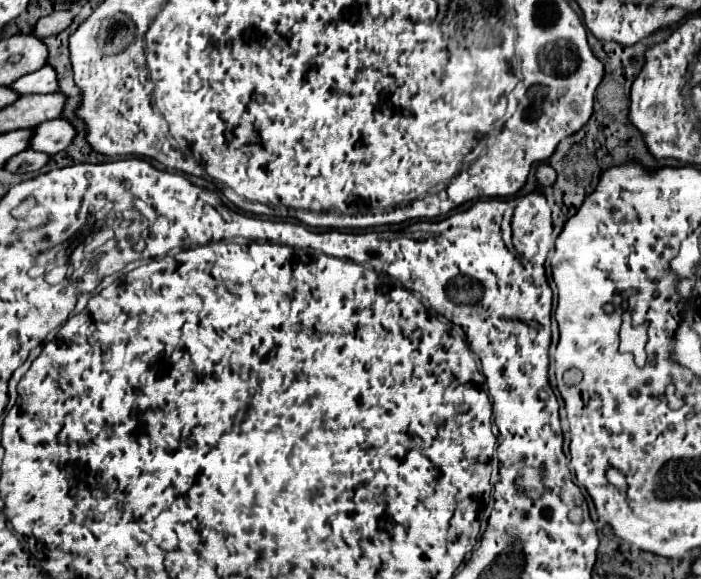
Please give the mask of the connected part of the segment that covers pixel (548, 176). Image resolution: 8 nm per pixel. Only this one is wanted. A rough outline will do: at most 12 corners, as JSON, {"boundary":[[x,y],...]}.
{"boundary":[[548,163],[536,169],[538,183],[554,183],[556,171]]}

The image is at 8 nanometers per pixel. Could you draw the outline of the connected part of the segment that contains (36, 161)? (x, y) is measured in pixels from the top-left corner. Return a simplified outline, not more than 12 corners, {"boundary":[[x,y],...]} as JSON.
{"boundary":[[34,149],[14,155],[4,165],[12,173],[38,171],[50,163]]}

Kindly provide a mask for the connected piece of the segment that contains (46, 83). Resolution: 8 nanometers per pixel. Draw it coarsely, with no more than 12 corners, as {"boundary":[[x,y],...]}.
{"boundary":[[52,65],[20,77],[10,87],[20,95],[56,93]]}

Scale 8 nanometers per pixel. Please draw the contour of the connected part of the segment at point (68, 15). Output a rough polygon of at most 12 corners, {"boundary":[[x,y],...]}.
{"boundary":[[72,11],[42,17],[34,35],[44,39],[64,31],[74,21]]}

